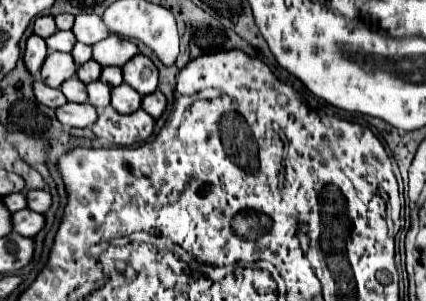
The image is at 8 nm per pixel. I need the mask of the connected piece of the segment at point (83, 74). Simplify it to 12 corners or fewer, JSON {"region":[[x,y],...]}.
{"region":[[93,60],[77,68],[77,78],[85,84],[95,82],[101,66]]}

